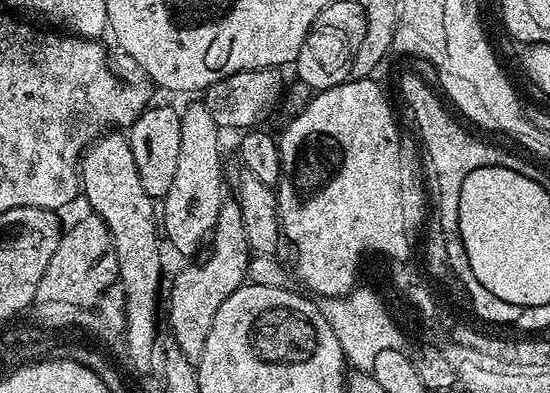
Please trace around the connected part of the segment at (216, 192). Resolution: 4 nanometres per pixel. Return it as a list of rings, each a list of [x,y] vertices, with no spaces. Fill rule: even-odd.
[[[193,101],[197,102],[180,111],[183,133],[179,139],[179,165],[175,180],[163,199],[163,234],[168,245],[170,242],[179,253],[196,255],[212,235],[227,194],[225,170],[221,167],[222,127],[213,119],[204,101]]]

